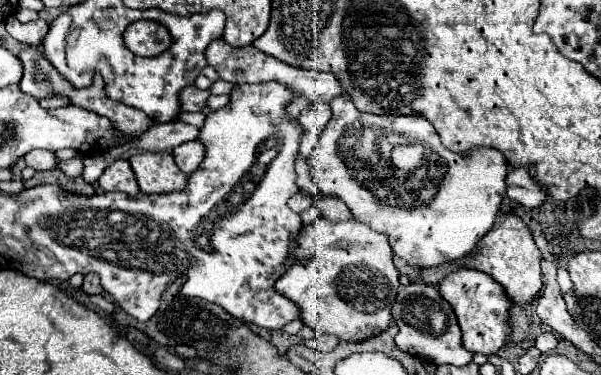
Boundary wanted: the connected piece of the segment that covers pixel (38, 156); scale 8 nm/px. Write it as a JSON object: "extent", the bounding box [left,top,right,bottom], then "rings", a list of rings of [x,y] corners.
{"extent":[23,149,57,171],"rings":[[[33,149],[23,159],[25,159],[25,165],[31,167],[31,169],[35,169],[35,171],[47,171],[47,169],[57,167],[55,153],[43,151],[43,149]]]}

